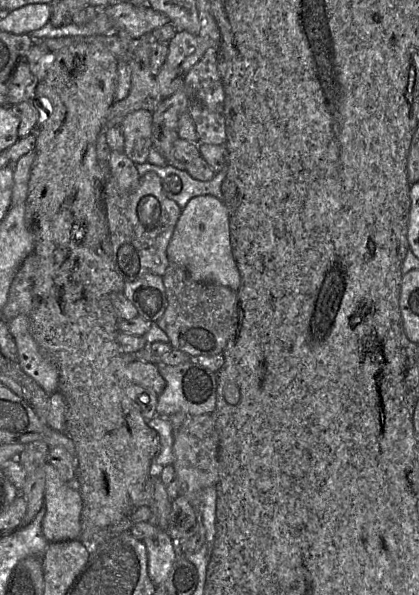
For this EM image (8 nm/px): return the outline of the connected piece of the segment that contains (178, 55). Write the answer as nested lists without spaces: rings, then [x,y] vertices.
[[[177,31],[168,48],[165,64],[181,75],[185,75],[204,54],[201,38],[186,31]]]

